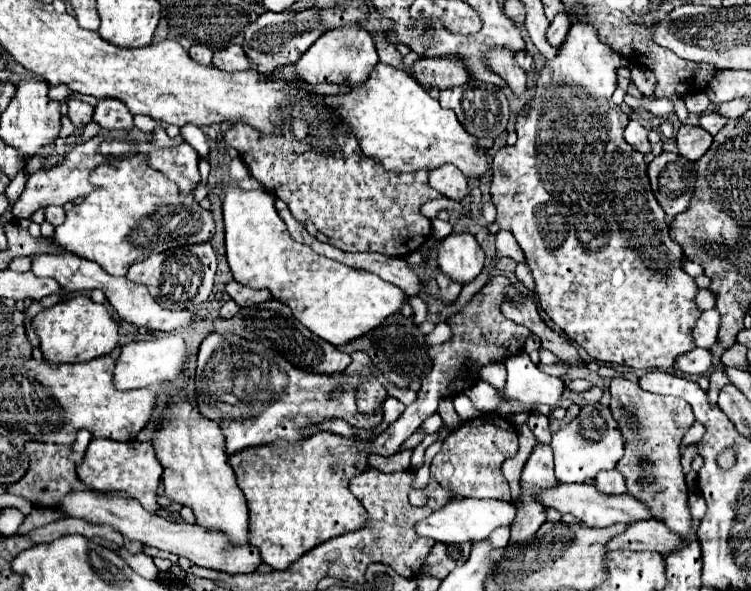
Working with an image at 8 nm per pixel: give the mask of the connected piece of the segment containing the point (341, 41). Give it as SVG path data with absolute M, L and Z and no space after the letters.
M362 25L340 27L326 31L294 65L298 77L306 83L346 83L350 87L368 81L374 65L378 63L378 53L372 35Z

